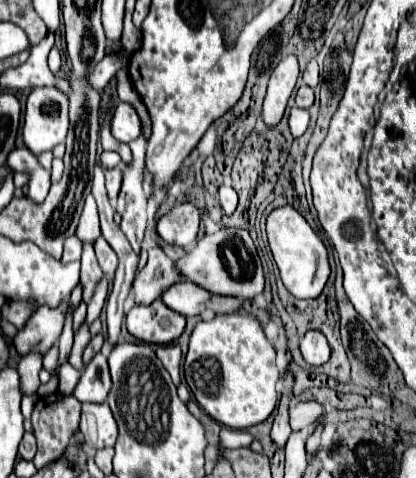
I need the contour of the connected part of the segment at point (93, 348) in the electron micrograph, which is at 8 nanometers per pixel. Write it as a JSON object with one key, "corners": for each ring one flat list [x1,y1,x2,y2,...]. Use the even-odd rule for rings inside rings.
{"corners":[[102,334,92,336,90,344,88,344,88,346,86,346,86,350,84,350,84,364,86,364,86,362,90,362,90,358,92,358,94,354,98,354,98,352,100,352,102,342,104,342,104,336,102,336]]}

